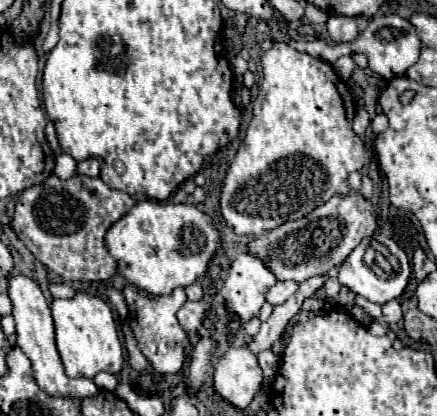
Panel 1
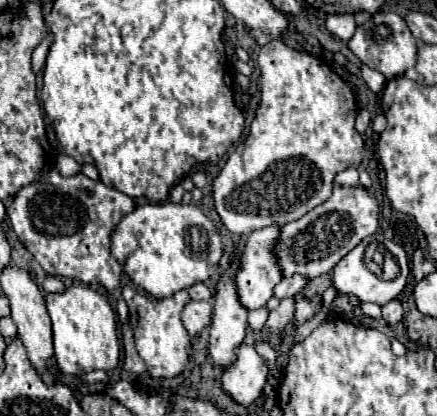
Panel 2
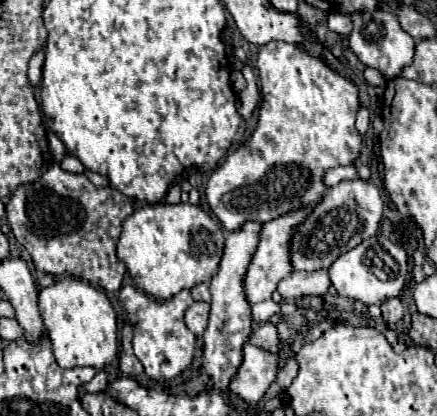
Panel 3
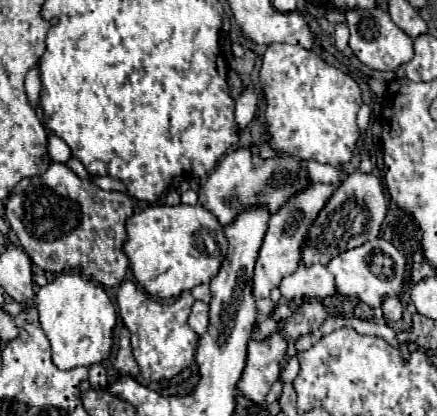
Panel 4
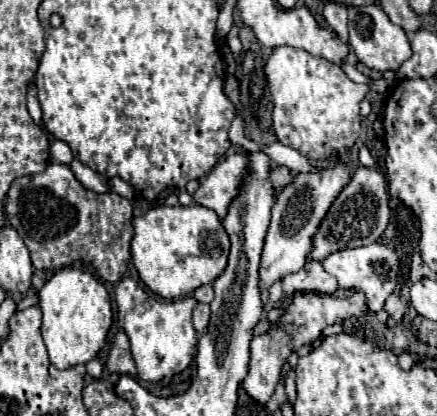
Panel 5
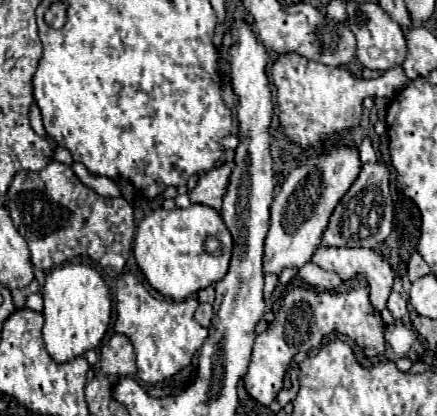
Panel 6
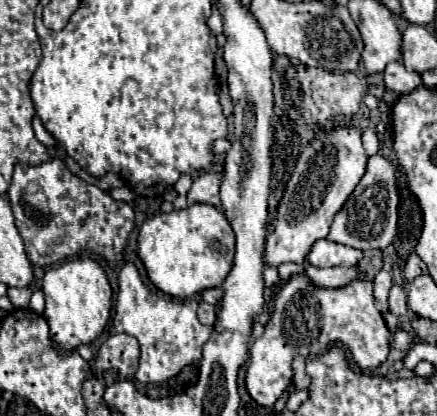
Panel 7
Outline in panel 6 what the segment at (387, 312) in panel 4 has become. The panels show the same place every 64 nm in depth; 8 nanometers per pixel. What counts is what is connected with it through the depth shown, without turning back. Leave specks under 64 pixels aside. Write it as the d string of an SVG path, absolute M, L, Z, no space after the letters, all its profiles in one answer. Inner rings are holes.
M392 292L390 294L390 298L388 298L388 310L390 310L390 314L396 318L396 320L400 320L402 316L406 316L408 314L408 308L406 308L408 304L406 304L406 298L402 296L402 294L398 294L398 292Z

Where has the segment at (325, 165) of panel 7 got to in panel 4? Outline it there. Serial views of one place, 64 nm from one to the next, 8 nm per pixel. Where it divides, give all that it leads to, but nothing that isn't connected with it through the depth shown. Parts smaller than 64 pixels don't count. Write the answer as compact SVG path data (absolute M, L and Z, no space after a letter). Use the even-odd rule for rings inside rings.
M312 182L308 190L296 194L276 214L270 216L270 226L266 230L264 244L260 246L260 256L256 258L256 268L254 268L254 276L252 276L254 300L268 298L272 288L276 288L284 276L290 276L292 272L296 272L296 268L300 266L300 248L304 242L304 236L306 236L312 220L318 216L318 212L328 202L332 192L334 192L334 186Z

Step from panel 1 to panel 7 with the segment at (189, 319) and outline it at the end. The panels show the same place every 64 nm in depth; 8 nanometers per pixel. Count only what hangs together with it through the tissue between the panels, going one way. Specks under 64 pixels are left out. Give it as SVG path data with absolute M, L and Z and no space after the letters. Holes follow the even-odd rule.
M200 302L200 308L198 308L198 320L206 326L212 326L214 320L216 320L216 308L208 302Z

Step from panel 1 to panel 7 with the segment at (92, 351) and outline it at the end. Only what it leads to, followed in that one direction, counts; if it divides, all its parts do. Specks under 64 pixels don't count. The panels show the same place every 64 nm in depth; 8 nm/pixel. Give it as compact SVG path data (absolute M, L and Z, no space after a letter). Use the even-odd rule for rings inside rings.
M76 258L76 260L68 260L68 262L60 264L58 268L46 270L44 280L42 280L42 292L46 296L44 318L48 320L52 340L56 342L56 346L62 352L74 352L82 344L92 344L106 328L108 318L110 318L110 308L112 308L112 290L110 290L110 284L108 284L108 278L106 278L102 266L98 262L94 262L90 258Z

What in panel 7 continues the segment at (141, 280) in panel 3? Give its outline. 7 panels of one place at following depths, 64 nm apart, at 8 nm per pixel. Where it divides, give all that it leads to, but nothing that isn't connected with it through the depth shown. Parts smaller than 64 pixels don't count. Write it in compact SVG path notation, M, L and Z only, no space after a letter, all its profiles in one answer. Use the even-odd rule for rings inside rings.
M190 204L184 210L144 220L138 232L138 258L150 282L172 298L192 298L224 282L234 260L234 232L222 210L210 204Z

